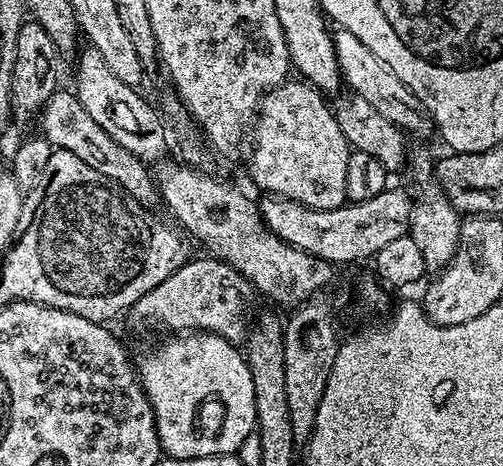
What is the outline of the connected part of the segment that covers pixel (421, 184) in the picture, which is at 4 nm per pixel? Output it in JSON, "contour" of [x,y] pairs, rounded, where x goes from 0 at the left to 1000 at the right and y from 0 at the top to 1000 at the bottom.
{"contour":[[[845,330],[819,333],[817,356],[821,348],[821,408],[817,406],[817,431],[821,451],[813,459],[813,509],[825,515],[827,528],[833,530],[833,541],[841,549],[841,567],[847,582],[875,584],[893,569],[893,560],[905,549],[909,530],[917,524],[917,481],[920,474],[918,461],[909,457],[909,448],[897,438],[897,429],[889,429],[889,421],[881,412],[881,403],[869,393],[865,380],[865,348],[863,341],[853,341]]]}

